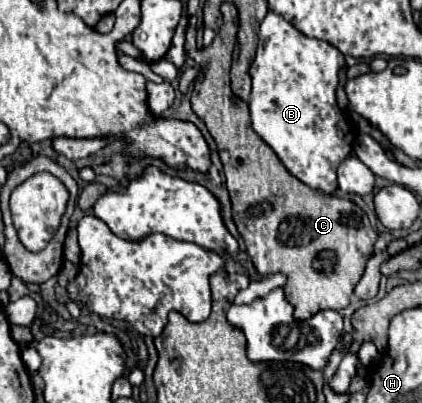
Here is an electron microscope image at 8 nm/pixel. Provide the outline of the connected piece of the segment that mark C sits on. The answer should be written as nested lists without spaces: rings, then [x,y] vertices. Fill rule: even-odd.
[[[223,18],[223,26],[217,32],[213,44],[203,50],[203,60],[201,60],[201,80],[203,82],[201,82],[201,88],[197,88],[199,82],[195,82],[195,90],[191,96],[193,112],[207,124],[211,136],[217,142],[219,156],[221,156],[221,162],[225,168],[227,190],[231,196],[233,210],[237,212],[237,214],[233,212],[233,222],[237,224],[237,230],[245,242],[245,248],[255,238],[253,249],[247,248],[247,255],[255,266],[255,270],[259,274],[281,272],[287,276],[287,286],[283,290],[285,290],[285,298],[295,308],[293,316],[297,320],[307,320],[325,308],[343,310],[349,306],[349,298],[353,294],[355,284],[359,282],[359,278],[365,272],[367,260],[375,254],[377,231],[371,228],[367,214],[355,202],[351,202],[347,198],[339,198],[337,194],[323,194],[319,190],[309,188],[301,180],[297,180],[283,166],[279,156],[273,150],[269,150],[267,144],[253,132],[248,104],[239,100],[233,92],[229,92],[229,88],[225,88],[225,92],[217,92],[217,94],[221,94],[221,98],[215,98],[215,100],[209,98],[207,84],[229,84],[227,78],[229,78],[231,56],[235,50],[235,40],[237,40],[237,28],[239,28],[239,18]]]

